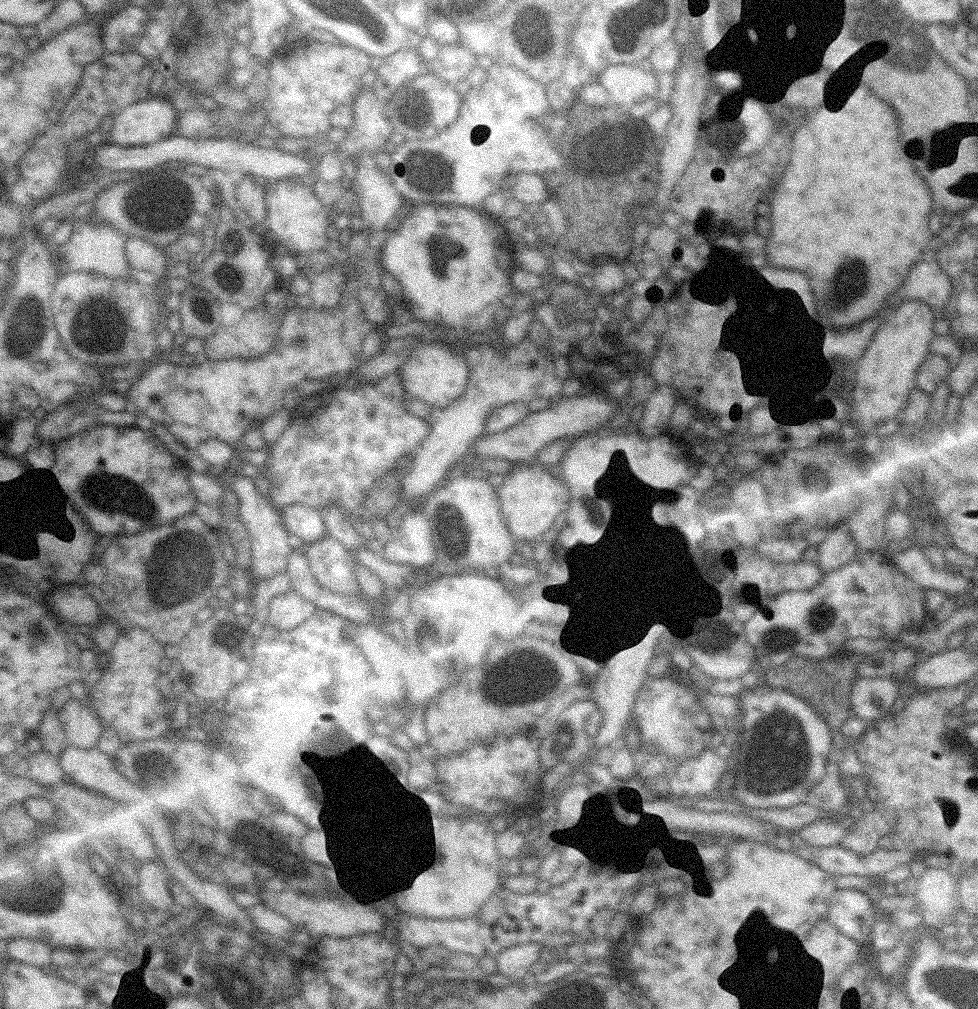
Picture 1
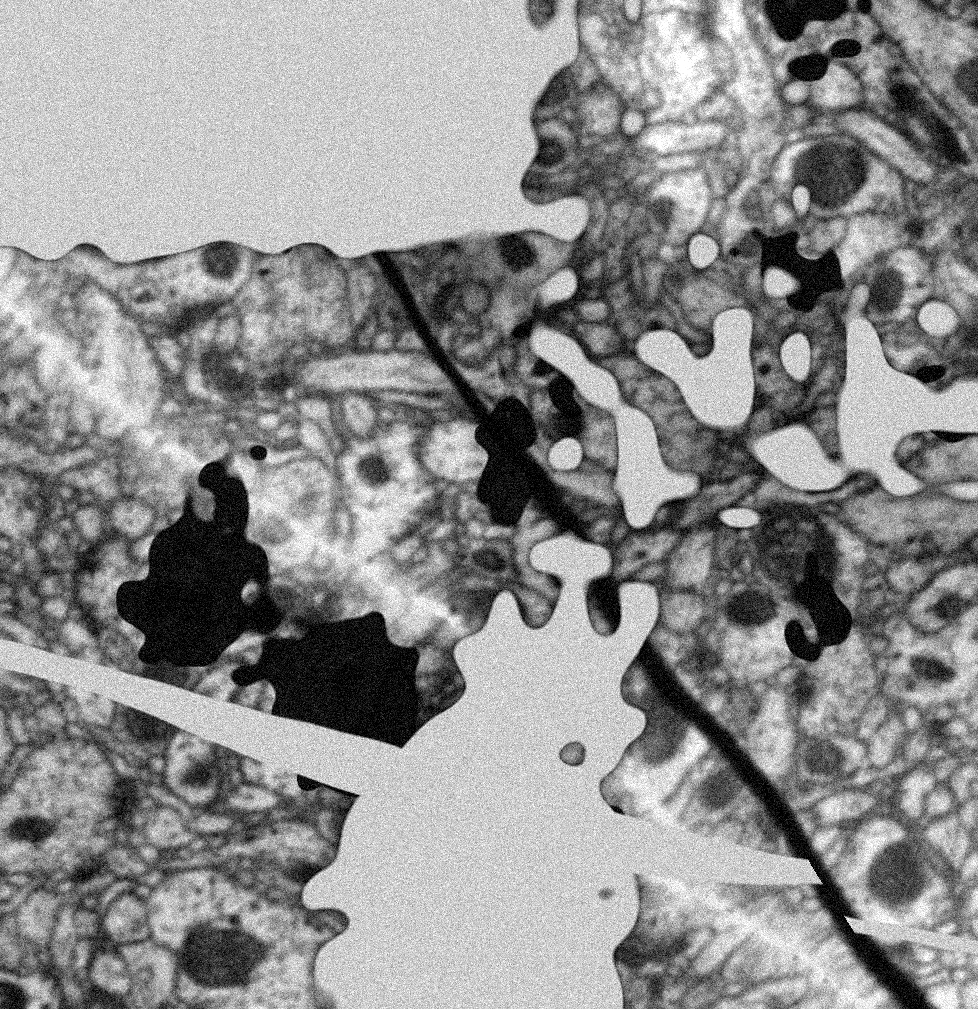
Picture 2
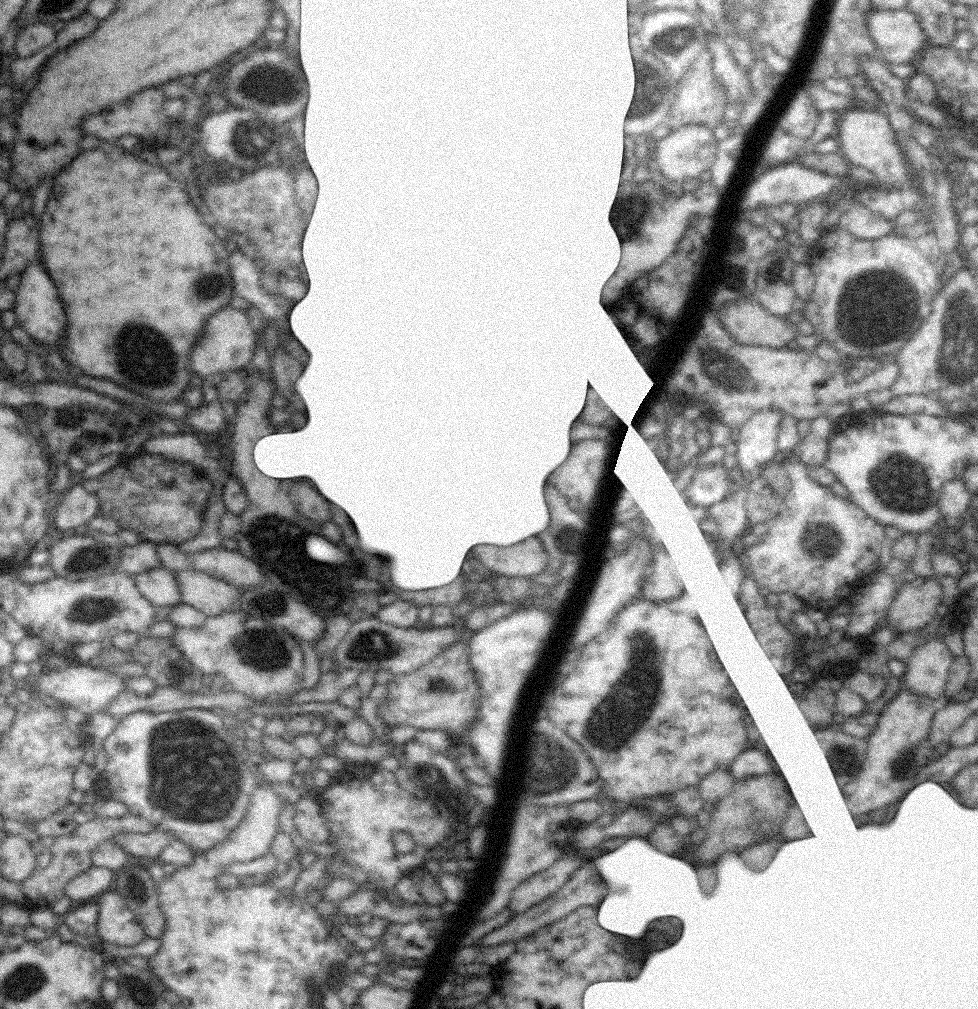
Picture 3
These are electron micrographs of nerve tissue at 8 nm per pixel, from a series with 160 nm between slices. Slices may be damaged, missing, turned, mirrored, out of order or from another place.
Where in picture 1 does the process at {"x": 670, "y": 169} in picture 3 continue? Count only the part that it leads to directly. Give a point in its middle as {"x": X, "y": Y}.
{"x": 378, "y": 203}

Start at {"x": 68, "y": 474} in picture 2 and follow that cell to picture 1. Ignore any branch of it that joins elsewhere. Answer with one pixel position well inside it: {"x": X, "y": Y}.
{"x": 867, "y": 525}

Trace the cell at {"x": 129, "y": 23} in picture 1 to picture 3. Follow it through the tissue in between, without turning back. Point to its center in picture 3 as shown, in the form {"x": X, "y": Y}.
{"x": 897, "y": 34}

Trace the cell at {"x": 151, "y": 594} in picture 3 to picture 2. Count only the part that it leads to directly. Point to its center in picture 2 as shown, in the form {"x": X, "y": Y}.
{"x": 131, "y": 517}

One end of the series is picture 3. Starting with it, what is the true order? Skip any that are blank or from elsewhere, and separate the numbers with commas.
3, 1, 2

